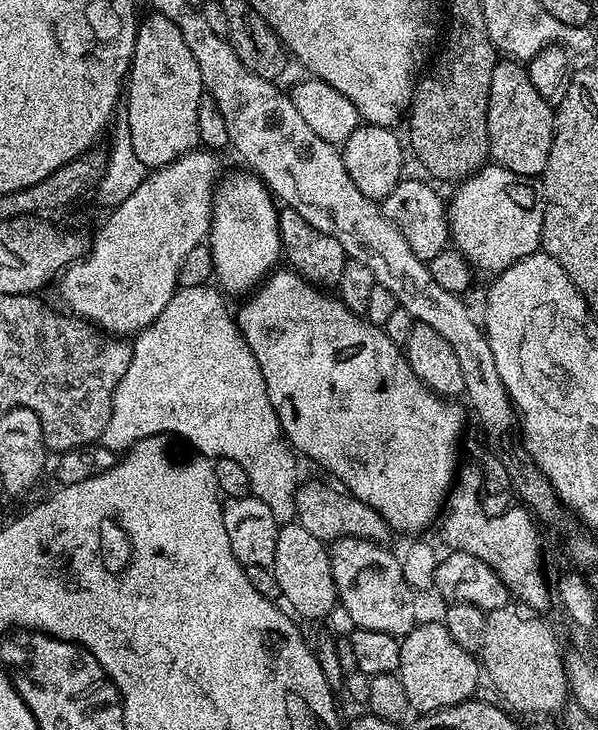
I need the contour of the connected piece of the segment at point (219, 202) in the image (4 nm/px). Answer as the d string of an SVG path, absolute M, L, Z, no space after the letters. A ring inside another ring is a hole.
M244 172L225 175L212 194L212 225L206 243L214 258L215 283L225 293L255 289L282 260L277 201L260 177Z

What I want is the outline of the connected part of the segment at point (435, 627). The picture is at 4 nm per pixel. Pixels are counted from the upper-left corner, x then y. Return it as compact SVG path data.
M443 622L417 623L400 640L400 671L408 707L413 713L427 714L473 699L482 680L482 664L473 653L462 650Z

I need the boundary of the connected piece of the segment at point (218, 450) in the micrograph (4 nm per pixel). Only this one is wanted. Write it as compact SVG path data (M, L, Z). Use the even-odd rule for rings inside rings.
M211 283L177 287L162 314L138 333L132 344L130 366L126 366L126 374L114 390L110 422L102 442L112 452L123 454L147 436L169 436L189 440L184 442L209 458L233 459L246 470L251 495L270 506L277 524L290 524L296 519L297 457L280 430L274 406L270 406L258 358L254 358L223 298L221 289Z

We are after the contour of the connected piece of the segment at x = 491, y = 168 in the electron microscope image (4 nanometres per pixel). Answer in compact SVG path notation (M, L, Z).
M495 162L485 164L473 176L459 181L457 188L460 189L453 194L452 200L450 196L447 201L448 231L451 243L477 273L492 272L491 274L499 274L505 272L514 262L541 251L544 194L537 185L535 188L532 184L535 183L529 177L514 174Z

